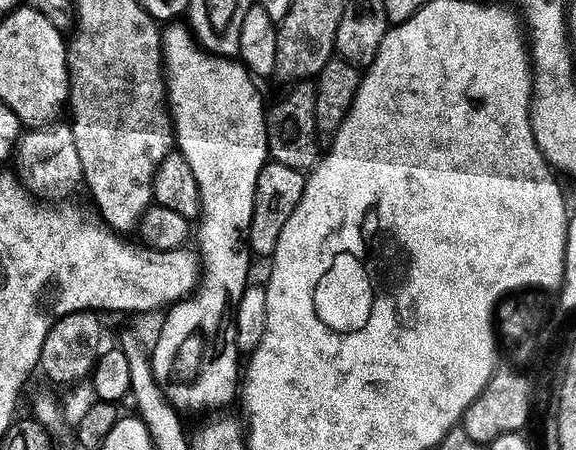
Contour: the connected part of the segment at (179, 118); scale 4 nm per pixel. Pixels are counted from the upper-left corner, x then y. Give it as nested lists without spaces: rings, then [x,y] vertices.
[[[171,22],[162,29],[163,33],[163,67],[167,74],[167,102],[171,106],[171,119],[175,122],[175,139],[177,141],[178,151],[183,153],[183,157],[189,162],[189,166],[193,166],[193,174],[197,178],[197,186],[201,186],[201,198],[203,199],[203,214],[201,223],[197,228],[197,240],[199,236],[198,255],[201,257],[201,283],[195,295],[183,300],[182,303],[174,305],[166,313],[167,321],[163,324],[163,329],[159,332],[159,341],[155,344],[155,352],[150,353],[151,365],[155,371],[157,382],[163,388],[163,393],[169,398],[171,405],[179,409],[180,413],[187,412],[211,412],[207,414],[215,414],[218,408],[227,408],[231,403],[236,403],[237,397],[240,395],[241,388],[241,364],[239,368],[239,359],[241,353],[239,343],[237,342],[237,326],[233,313],[238,309],[241,298],[245,294],[245,290],[249,287],[251,279],[251,260],[253,261],[253,253],[249,247],[251,239],[251,227],[253,226],[253,212],[255,210],[255,199],[257,198],[257,178],[261,178],[261,170],[269,163],[269,149],[267,147],[267,118],[268,109],[263,109],[263,96],[259,93],[256,81],[253,79],[251,72],[244,67],[238,59],[224,59],[221,56],[214,56],[204,51],[195,39],[192,30],[186,23]]]

